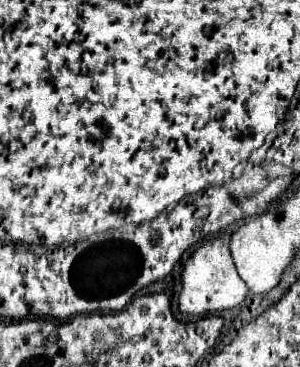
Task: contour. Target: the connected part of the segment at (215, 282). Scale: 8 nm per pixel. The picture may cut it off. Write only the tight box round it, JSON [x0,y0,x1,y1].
[180,235,248,315]

